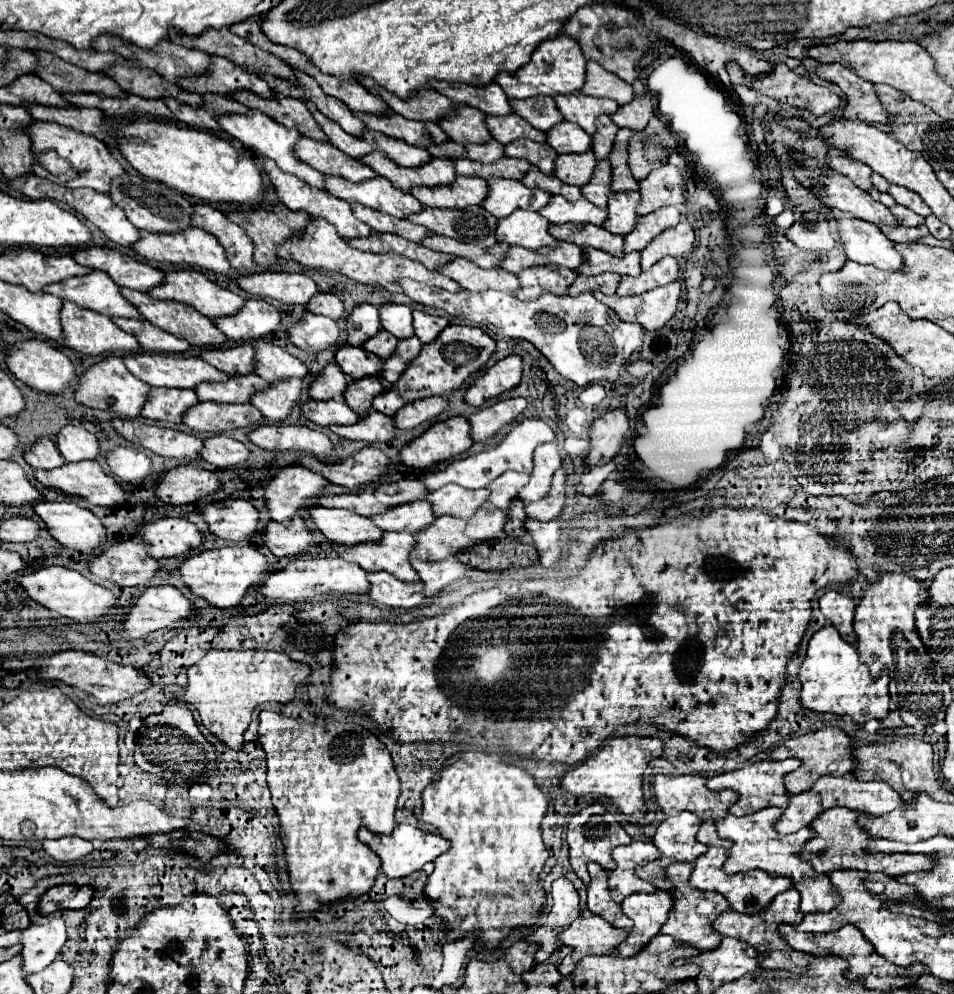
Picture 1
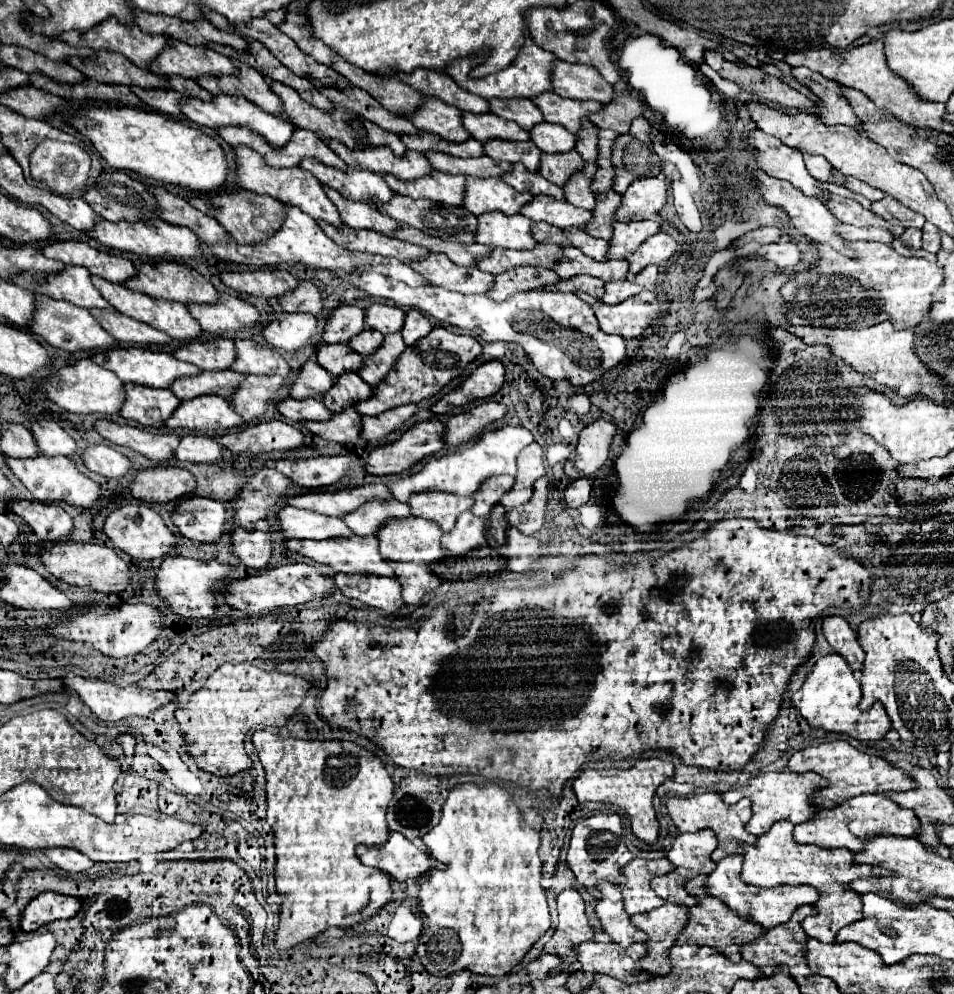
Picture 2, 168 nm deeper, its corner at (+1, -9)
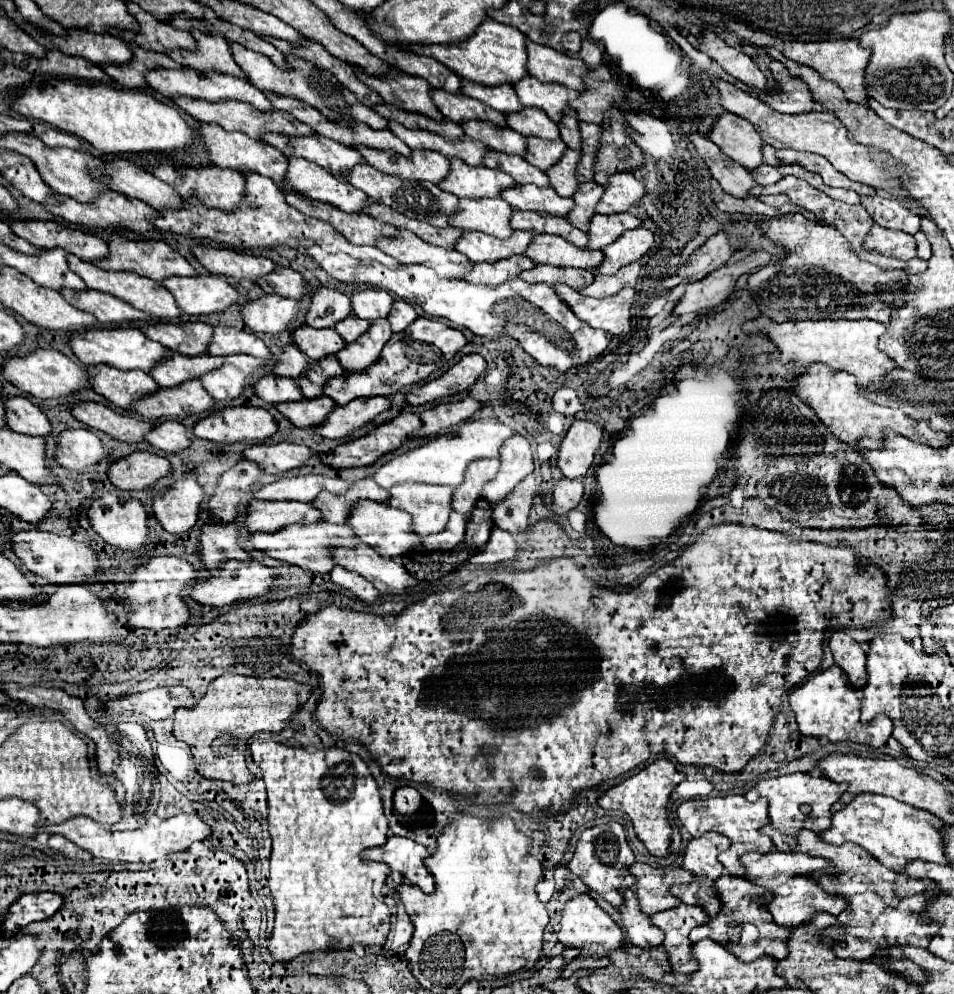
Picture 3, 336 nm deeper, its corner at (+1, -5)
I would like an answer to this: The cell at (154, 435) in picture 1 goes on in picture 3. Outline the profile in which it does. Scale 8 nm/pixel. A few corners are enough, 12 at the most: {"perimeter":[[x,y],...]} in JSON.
{"perimeter":[[72,403],[84,425],[126,443],[142,441],[152,429],[136,417],[102,403]]}

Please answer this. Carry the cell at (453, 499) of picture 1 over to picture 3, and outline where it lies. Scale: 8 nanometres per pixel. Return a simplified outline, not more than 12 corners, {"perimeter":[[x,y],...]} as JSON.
{"perimeter":[[406,481],[386,505],[410,513],[414,533],[446,527],[452,491]]}

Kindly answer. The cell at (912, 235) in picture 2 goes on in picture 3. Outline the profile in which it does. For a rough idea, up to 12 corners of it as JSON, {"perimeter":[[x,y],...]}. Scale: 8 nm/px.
{"perimeter":[[876,223],[864,249],[902,261],[916,257],[916,243],[904,231]]}

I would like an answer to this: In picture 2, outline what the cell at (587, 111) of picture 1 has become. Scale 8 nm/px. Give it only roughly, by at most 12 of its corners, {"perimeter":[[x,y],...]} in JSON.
{"perimeter":[[556,93],[534,99],[548,123],[570,133],[582,129],[582,117],[602,109],[598,101],[574,101]]}

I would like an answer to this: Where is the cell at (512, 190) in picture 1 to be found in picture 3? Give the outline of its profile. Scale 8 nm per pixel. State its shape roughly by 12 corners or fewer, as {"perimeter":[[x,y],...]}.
{"perimeter":[[450,159],[440,189],[464,199],[500,197],[514,179]]}

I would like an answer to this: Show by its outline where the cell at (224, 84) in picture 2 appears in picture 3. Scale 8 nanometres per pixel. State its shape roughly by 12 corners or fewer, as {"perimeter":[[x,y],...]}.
{"perimeter":[[190,31],[196,49],[168,53],[182,67],[244,77],[230,45],[218,35]]}

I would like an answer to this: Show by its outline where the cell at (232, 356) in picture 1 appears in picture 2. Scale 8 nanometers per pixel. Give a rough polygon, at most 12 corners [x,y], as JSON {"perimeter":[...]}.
{"perimeter":[[232,339],[192,341],[174,351],[204,371],[228,371]]}

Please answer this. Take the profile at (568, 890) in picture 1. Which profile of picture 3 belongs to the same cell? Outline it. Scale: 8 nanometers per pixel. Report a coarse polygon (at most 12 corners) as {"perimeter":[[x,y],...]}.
{"perimeter":[[590,895],[564,905],[558,941],[608,961],[624,933]]}

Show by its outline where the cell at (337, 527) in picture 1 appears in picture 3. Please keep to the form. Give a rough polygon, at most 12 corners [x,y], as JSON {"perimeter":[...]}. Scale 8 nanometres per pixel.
{"perimeter":[[250,499],[246,529],[274,533],[316,523],[320,513],[298,501]]}

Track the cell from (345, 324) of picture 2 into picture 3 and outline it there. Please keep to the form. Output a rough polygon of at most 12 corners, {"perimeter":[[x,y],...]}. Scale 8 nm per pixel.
{"perimeter":[[318,287],[306,313],[310,327],[334,327],[346,319],[350,299]]}

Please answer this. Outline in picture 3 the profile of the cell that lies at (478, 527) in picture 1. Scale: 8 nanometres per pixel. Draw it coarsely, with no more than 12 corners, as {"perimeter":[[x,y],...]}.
{"perimeter":[[452,511],[446,529],[426,535],[428,551],[452,551],[462,543],[466,515]]}

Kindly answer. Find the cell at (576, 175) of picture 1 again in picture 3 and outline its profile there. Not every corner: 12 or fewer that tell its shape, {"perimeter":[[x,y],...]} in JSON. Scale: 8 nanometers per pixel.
{"perimeter":[[528,139],[524,159],[542,171],[566,151],[564,141]]}

